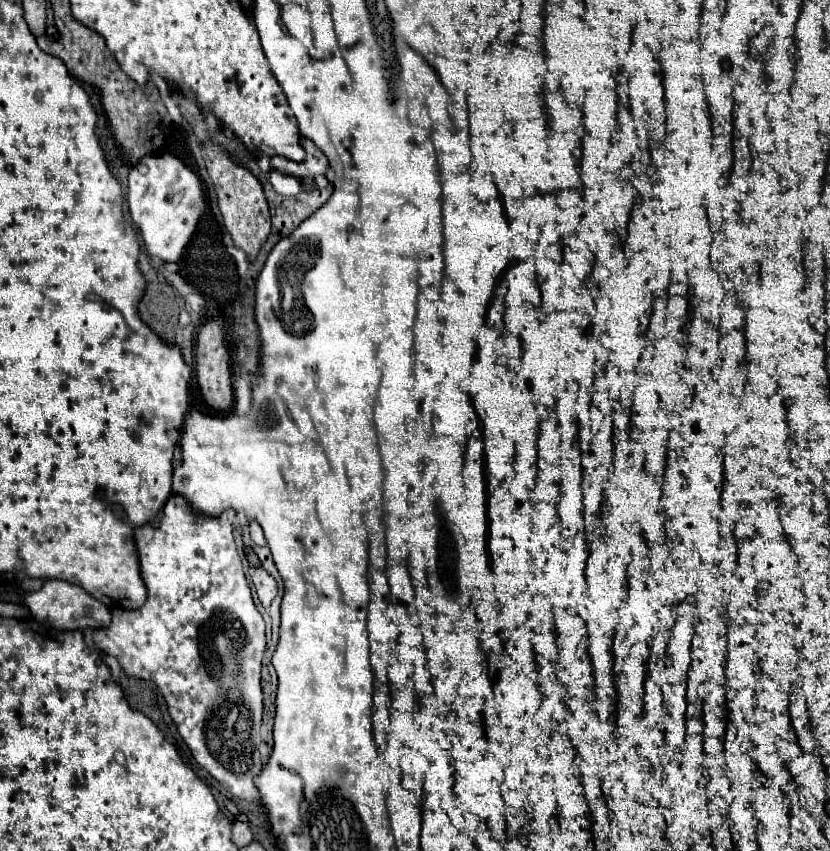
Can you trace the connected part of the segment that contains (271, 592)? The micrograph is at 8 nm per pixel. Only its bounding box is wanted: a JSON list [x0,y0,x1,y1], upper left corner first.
[252,567,278,609]

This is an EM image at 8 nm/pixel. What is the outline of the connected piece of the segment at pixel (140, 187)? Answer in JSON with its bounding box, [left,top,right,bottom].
[128,151,206,261]

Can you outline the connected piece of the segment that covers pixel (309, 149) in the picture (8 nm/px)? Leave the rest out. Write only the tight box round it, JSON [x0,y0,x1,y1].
[270,139,328,179]

